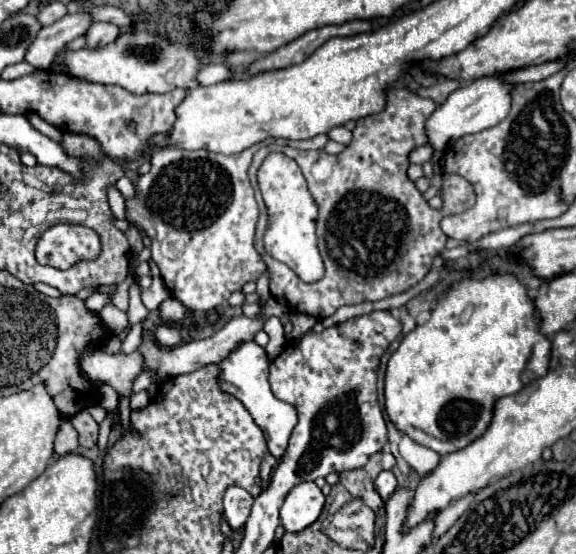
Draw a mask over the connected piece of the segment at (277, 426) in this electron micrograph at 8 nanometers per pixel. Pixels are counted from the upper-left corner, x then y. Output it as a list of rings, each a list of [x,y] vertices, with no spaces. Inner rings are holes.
[[[246,342],[246,344],[238,346],[238,350],[234,350],[226,360],[220,362],[220,368],[222,368],[220,382],[228,394],[238,398],[246,406],[246,410],[252,414],[254,422],[264,432],[270,454],[280,458],[288,446],[292,428],[296,426],[296,410],[272,394],[270,384],[268,384],[268,366],[270,366],[270,362],[268,362],[264,348],[260,348],[256,342]]]

